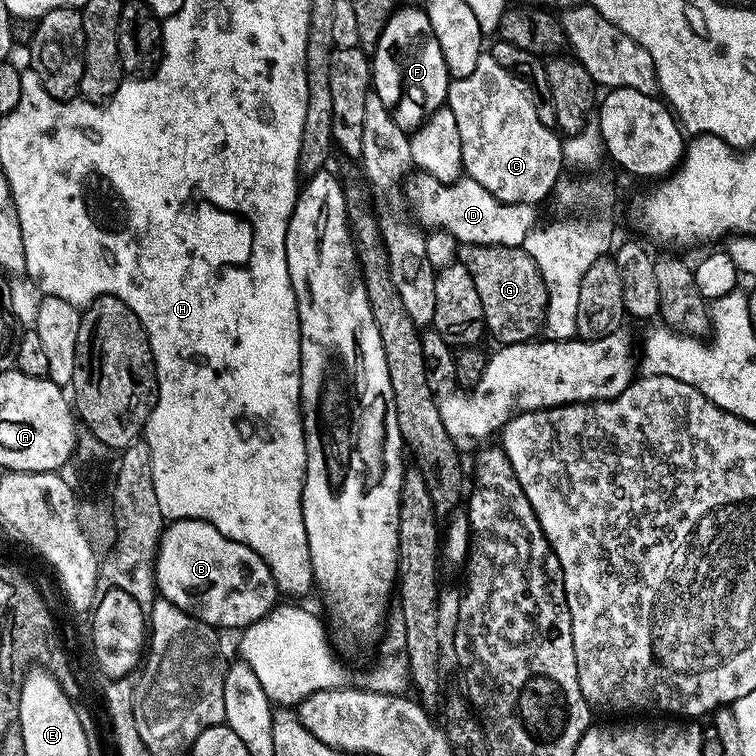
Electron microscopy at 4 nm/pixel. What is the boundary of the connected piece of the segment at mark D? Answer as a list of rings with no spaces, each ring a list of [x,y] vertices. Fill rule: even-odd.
[[[421,170],[407,181],[406,204],[415,223],[428,230],[454,234],[460,244],[497,244],[519,248],[526,234],[538,224],[537,209],[531,204],[507,204],[496,200],[490,190],[482,190],[482,186],[473,180],[461,178],[444,184]]]

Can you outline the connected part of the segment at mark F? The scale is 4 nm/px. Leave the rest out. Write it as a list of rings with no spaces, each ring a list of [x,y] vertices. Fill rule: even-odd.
[[[401,6],[386,22],[386,26],[377,40],[376,48],[370,53],[372,62],[372,91],[382,98],[386,110],[405,130],[414,130],[423,123],[425,117],[445,107],[448,98],[450,77],[446,70],[446,58],[442,58],[442,46],[438,46],[438,38],[434,38],[434,26],[430,26],[430,18],[423,7],[407,8]]]

